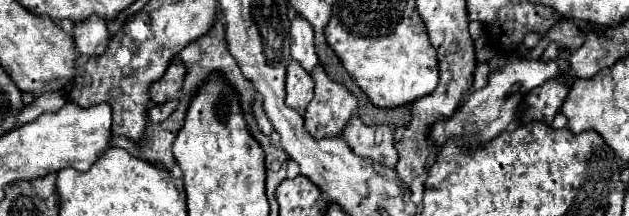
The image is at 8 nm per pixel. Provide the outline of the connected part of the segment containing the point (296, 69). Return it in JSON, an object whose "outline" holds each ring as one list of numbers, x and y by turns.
{"outline":[[291,61,287,65,287,99,285,99,285,103,303,115,311,99,313,99,311,75,305,73,305,69,297,61]]}

